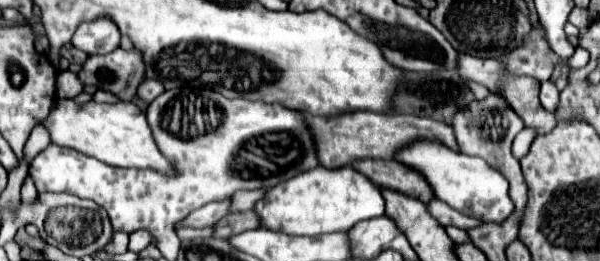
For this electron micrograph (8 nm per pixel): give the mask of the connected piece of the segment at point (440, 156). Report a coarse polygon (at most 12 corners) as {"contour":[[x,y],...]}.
{"contour":[[415,142],[415,166],[435,196],[467,216],[503,222],[507,178],[483,158]]}

